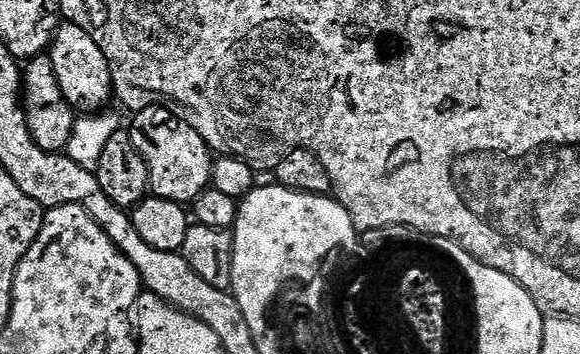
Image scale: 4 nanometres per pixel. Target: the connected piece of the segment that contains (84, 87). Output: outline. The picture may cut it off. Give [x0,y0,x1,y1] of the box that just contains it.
[49,23,113,114]

